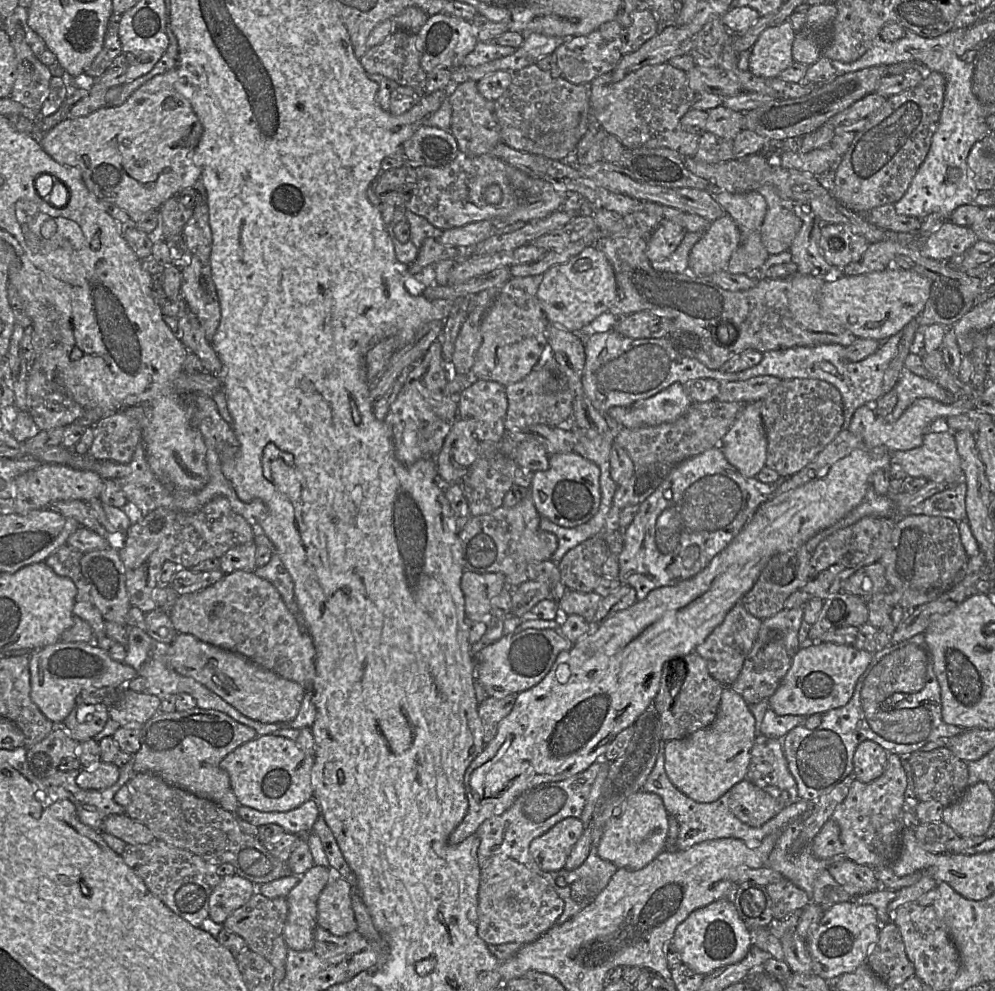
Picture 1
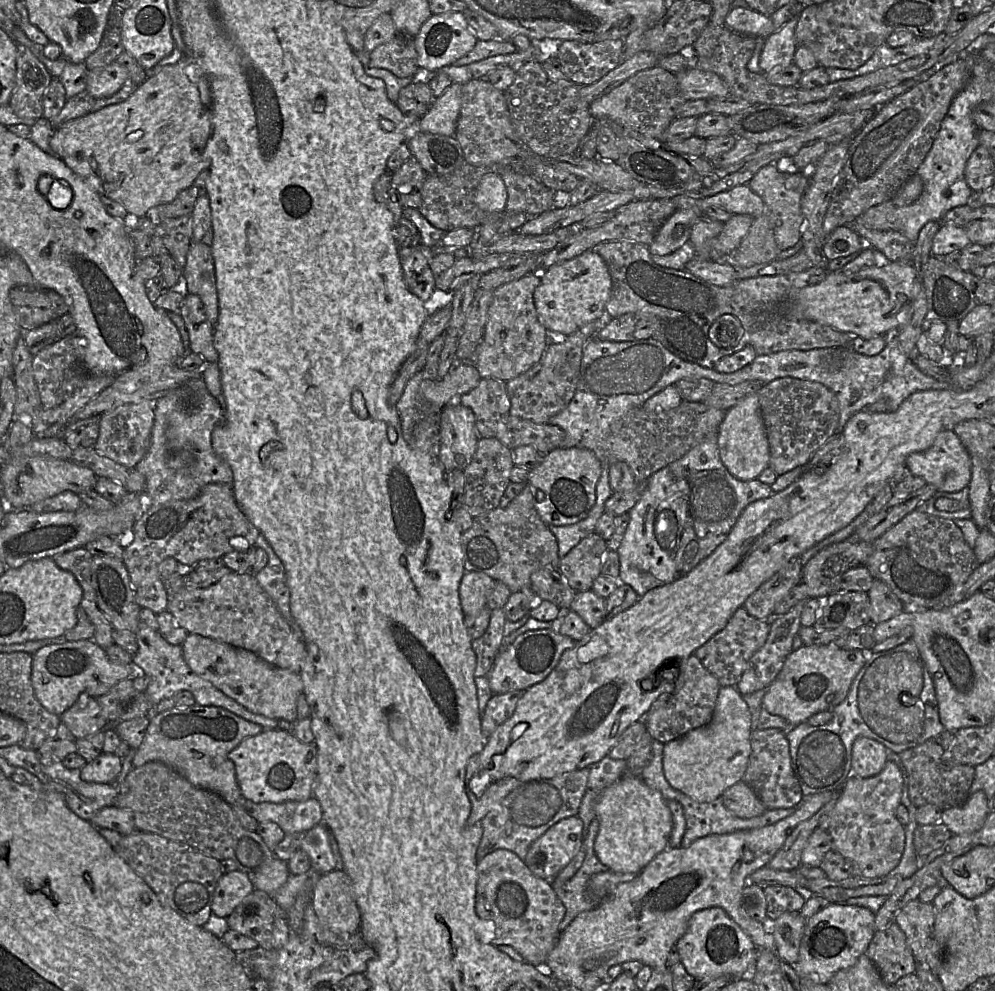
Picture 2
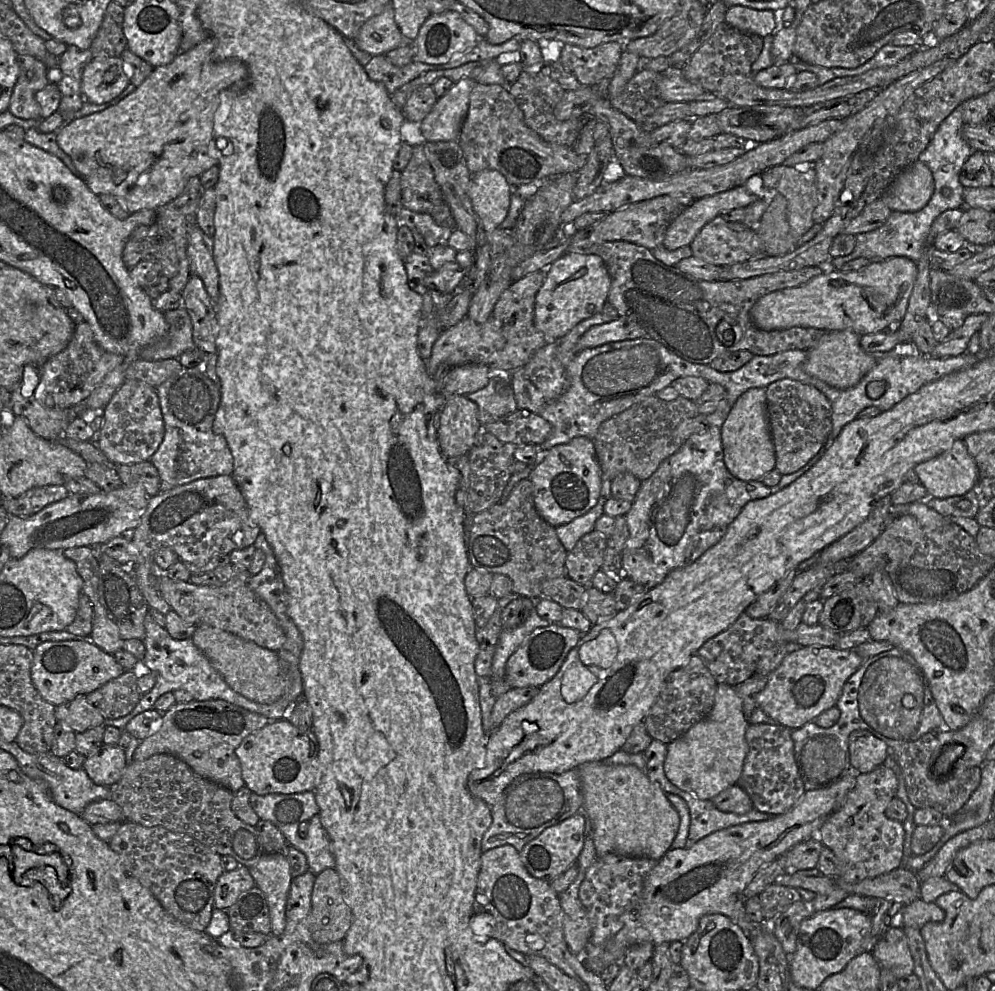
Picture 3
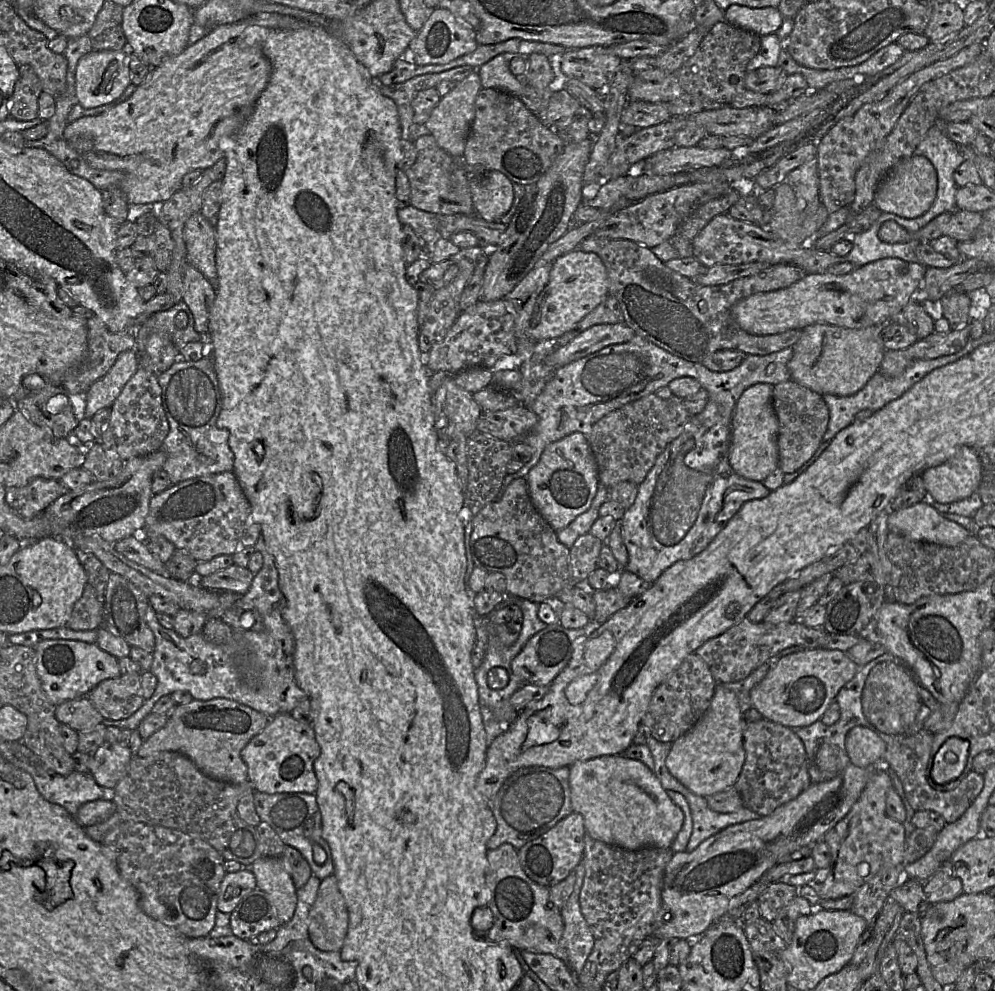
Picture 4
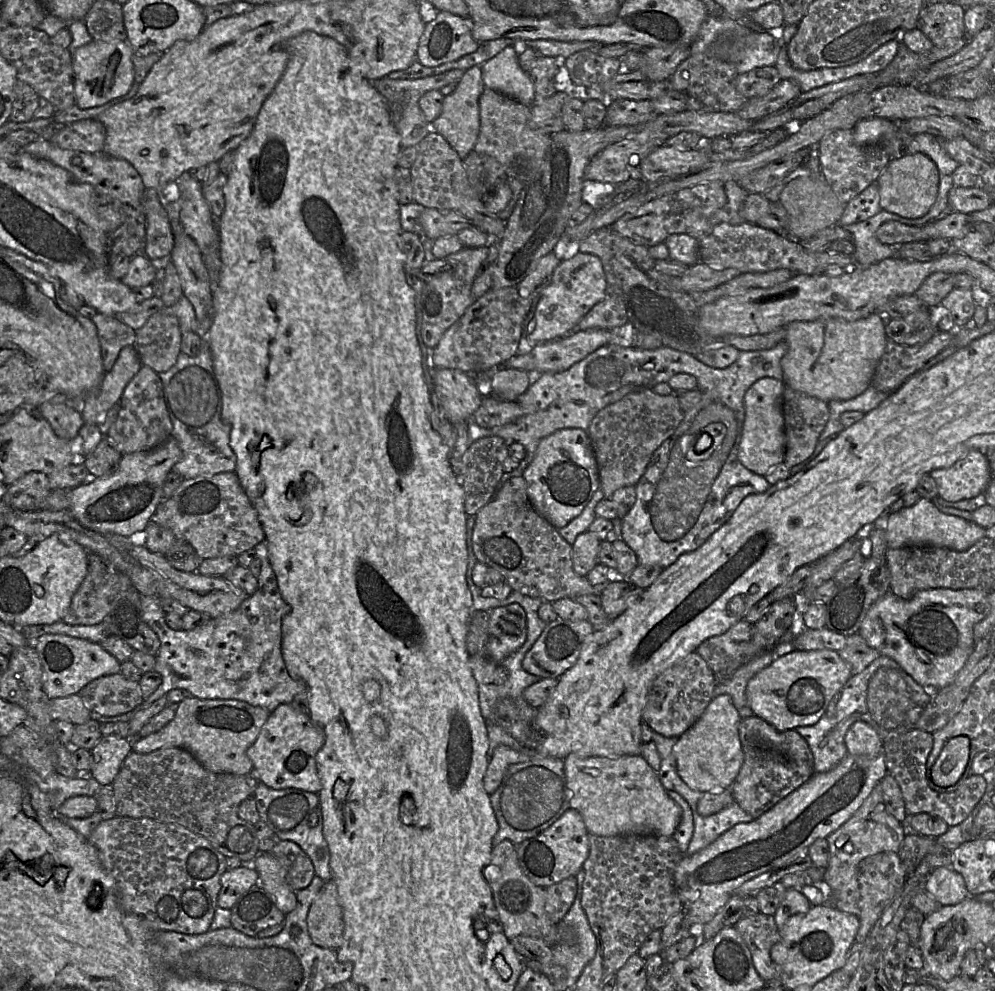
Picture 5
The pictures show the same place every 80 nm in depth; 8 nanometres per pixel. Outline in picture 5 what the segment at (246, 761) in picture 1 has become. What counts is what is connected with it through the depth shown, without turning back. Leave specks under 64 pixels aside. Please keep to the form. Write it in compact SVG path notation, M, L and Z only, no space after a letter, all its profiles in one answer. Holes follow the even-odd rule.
M280 704L270 713L256 741L248 748L247 755L259 783L276 790L294 788L318 793L321 781L315 757L324 742L323 729L312 721L309 714L296 711L291 704Z

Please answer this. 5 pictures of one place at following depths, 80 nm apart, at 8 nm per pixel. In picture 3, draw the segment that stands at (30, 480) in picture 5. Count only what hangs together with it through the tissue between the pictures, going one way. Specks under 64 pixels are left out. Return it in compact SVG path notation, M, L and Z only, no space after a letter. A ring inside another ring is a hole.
M64 485L35 487L15 498L3 497L2 506L11 516L28 517L65 499L69 494Z

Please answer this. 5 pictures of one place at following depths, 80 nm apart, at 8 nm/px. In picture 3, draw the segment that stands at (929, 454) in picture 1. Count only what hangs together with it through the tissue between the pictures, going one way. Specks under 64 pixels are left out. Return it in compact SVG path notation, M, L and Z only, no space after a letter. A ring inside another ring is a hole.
M963 439L938 456L914 468L928 497L946 499L961 496L977 488L979 471Z

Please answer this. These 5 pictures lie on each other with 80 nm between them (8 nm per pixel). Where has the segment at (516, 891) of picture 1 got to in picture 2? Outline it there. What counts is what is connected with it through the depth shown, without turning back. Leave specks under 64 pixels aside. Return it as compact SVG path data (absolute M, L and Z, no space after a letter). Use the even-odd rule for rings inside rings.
M505 849L493 851L486 855L484 858L482 858L480 861L478 861L477 874L478 880L475 897L475 912L480 919L490 920L495 924L494 930L491 932L491 935L486 936L486 938L488 938L490 940L490 943L495 946L509 945L513 947L523 957L525 962L532 964L535 967L544 966L548 954L551 952L557 942L557 939L560 934L559 925L565 914L565 907L553 891L551 883L535 876L516 854Z

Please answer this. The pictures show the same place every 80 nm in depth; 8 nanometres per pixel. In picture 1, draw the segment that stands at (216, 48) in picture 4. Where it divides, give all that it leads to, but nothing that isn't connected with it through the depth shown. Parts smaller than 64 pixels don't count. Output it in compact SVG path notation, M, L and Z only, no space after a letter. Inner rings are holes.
M170 69L165 73L156 75L149 81L145 82L137 90L135 90L122 105L116 107L103 106L88 116L65 119L61 121L49 131L44 133L39 143L42 149L59 164L77 168L81 173L81 177L86 187L101 202L109 202L116 205L120 209L123 209L130 216L133 224L138 224L151 212L159 211L161 205L163 205L171 197L177 196L181 192L193 190L194 184L201 176L201 169L193 162L193 154L201 139L203 126L194 112L189 99L185 97L185 85L185 79L179 78L176 69Z

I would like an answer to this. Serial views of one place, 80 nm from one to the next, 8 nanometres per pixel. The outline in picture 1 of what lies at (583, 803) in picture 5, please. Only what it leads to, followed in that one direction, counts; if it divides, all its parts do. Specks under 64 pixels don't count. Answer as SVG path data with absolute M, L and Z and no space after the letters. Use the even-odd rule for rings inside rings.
M638 791L614 810L603 830L598 846L601 859L613 863L617 868L639 870L653 861L666 848L670 815L660 796Z

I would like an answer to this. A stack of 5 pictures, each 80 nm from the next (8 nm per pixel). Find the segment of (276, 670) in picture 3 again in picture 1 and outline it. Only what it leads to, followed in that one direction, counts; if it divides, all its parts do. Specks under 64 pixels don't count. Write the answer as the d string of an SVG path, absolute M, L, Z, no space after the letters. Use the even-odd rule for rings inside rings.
M178 633L170 644L168 666L177 673L203 684L241 714L261 723L293 720L306 692L302 685L284 679L238 653L203 642L186 633Z

